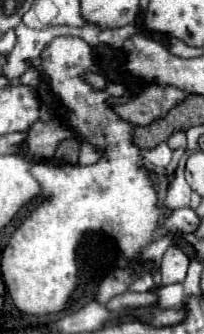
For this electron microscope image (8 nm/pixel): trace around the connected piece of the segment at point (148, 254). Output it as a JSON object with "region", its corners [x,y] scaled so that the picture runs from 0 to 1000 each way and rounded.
{"region":[[[799,710],[799,716],[740,728],[740,734],[711,746],[701,763],[691,763],[691,775],[750,781],[750,787],[760,787],[760,811],[770,811],[770,787],[789,787],[789,769],[799,769],[799,757],[819,751],[828,734],[838,734],[838,710]]]}

